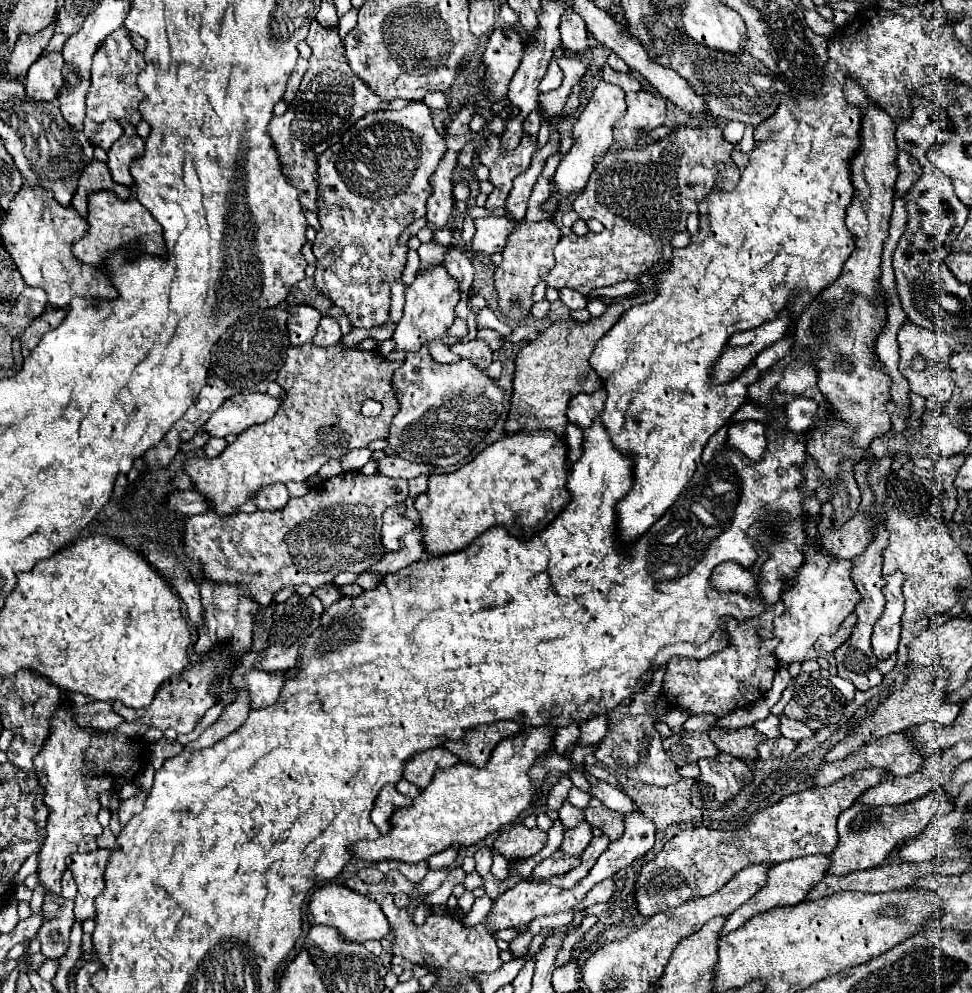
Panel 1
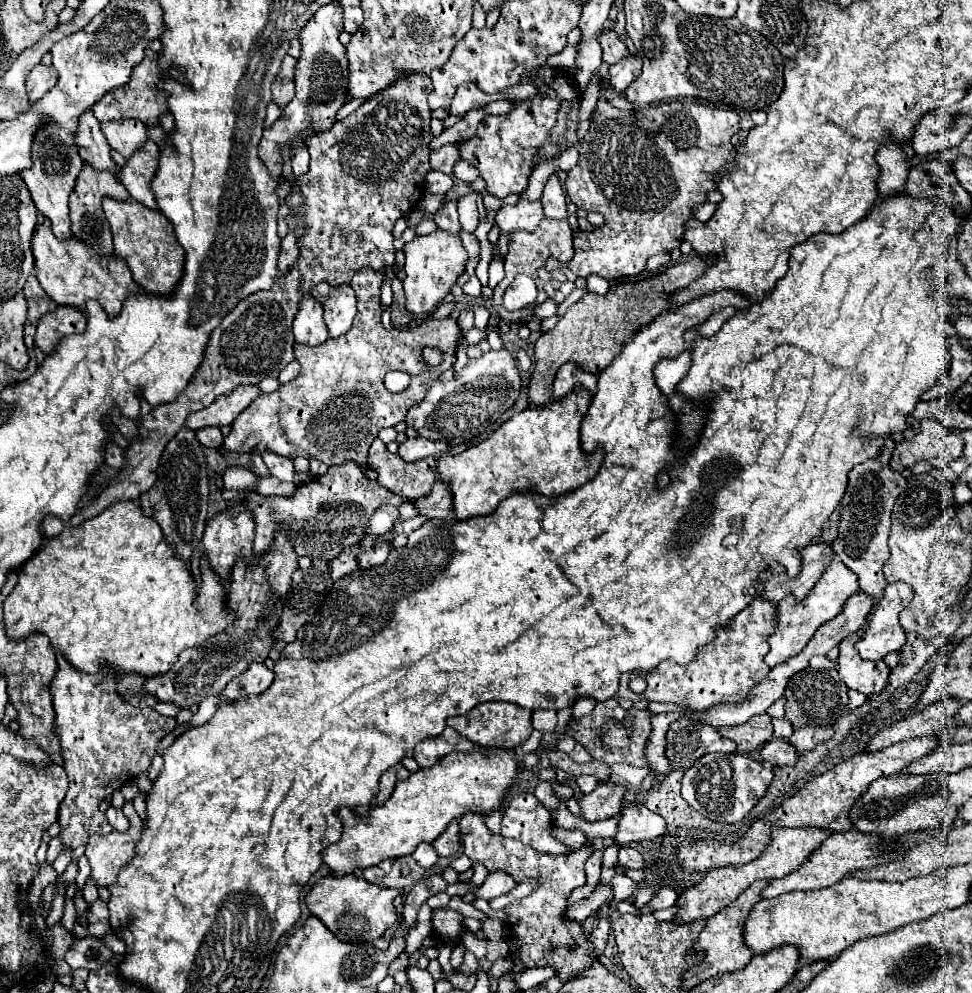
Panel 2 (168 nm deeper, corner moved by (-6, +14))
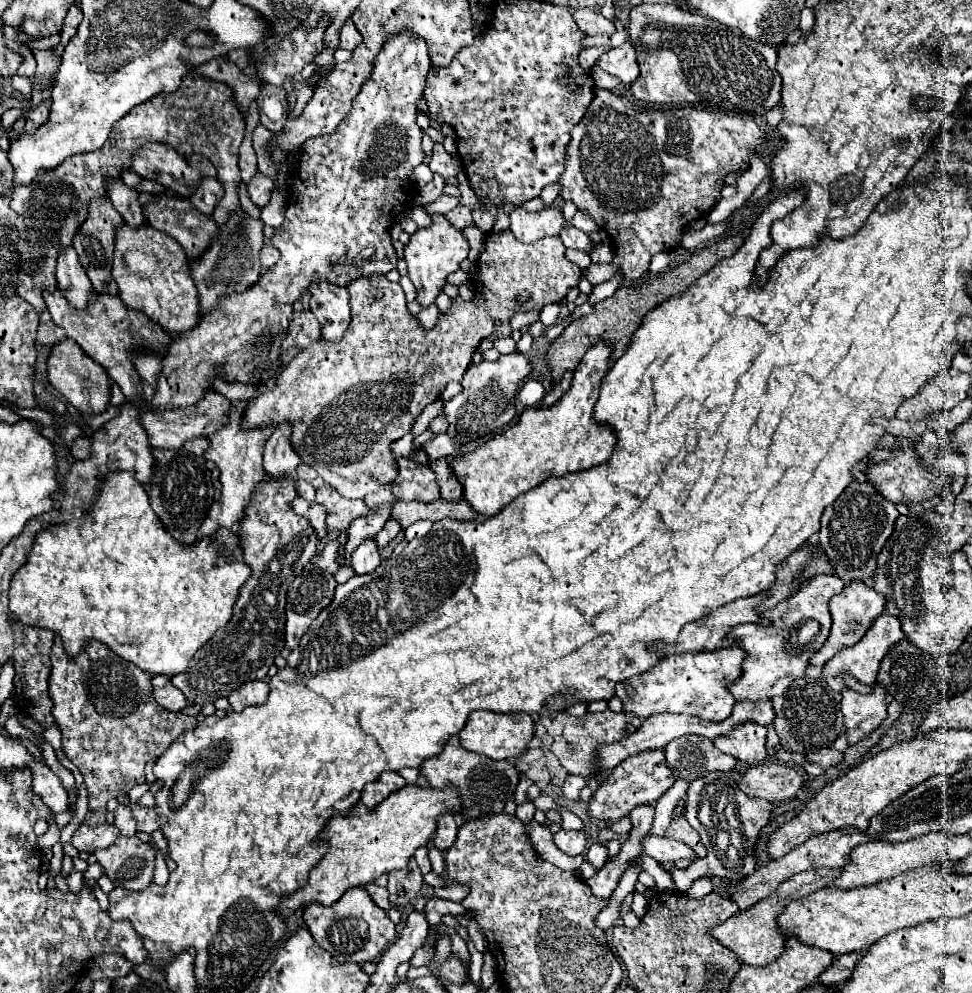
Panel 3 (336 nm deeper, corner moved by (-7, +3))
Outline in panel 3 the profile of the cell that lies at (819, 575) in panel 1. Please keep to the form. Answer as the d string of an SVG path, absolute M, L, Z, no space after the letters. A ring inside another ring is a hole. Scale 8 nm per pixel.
M818 575L810 579L806 585L802 585L786 601L766 611L764 619L770 619L770 625L738 625L738 629L730 633L736 645L746 651L746 659L742 661L742 675L728 687L736 701L770 701L772 697L782 695L794 679L804 677L804 671L810 665L810 657L818 653L818 649L826 643L830 633L832 619L828 611L828 601L834 595L838 595L844 589L844 585L846 583L838 575ZM808 619L816 621L818 629L812 637L804 639L800 637L800 633L804 631Z

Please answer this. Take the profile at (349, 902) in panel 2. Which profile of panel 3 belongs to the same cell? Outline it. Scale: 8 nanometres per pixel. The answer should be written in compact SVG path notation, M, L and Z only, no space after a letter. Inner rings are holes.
M364 887L348 889L334 905L320 907L318 903L310 903L304 907L304 921L308 925L314 941L326 949L340 963L366 963L376 961L390 943L394 943L396 929L388 915L370 899Z

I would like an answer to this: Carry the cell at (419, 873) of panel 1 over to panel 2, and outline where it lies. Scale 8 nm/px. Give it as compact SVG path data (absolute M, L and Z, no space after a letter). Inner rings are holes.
M419 844L413 852L413 858L415 862L421 866L421 868L431 868L435 862L437 862L437 852L433 850L431 844Z

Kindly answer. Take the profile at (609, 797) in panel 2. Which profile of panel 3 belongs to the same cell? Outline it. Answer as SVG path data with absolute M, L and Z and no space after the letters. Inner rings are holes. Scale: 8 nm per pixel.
M652 749L652 751L630 755L618 767L614 767L608 779L594 791L594 797L588 801L590 815L598 821L604 821L604 819L618 821L622 817L628 817L628 813L634 807L658 801L674 785L674 781L676 777L666 765L664 749Z

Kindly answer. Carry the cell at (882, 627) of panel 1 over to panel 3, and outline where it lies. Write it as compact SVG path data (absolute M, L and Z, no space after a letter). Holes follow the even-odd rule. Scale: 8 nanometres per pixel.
M882 613L874 623L872 627L866 631L866 635L850 649L834 655L830 661L826 661L826 665L822 667L822 677L840 677L844 673L852 675L856 681L864 683L864 685L872 685L876 681L876 675L878 675L878 663L882 661L882 657L886 655L886 649L890 649L890 645L898 643L900 639L904 639L906 635L902 633L900 629L900 621L888 613Z

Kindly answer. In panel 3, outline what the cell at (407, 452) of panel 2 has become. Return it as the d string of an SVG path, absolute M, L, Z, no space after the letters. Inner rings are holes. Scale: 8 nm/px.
M438 433L430 441L424 443L424 451L428 453L430 461L440 459L440 457L450 457L458 449L458 443L448 435L448 433Z

